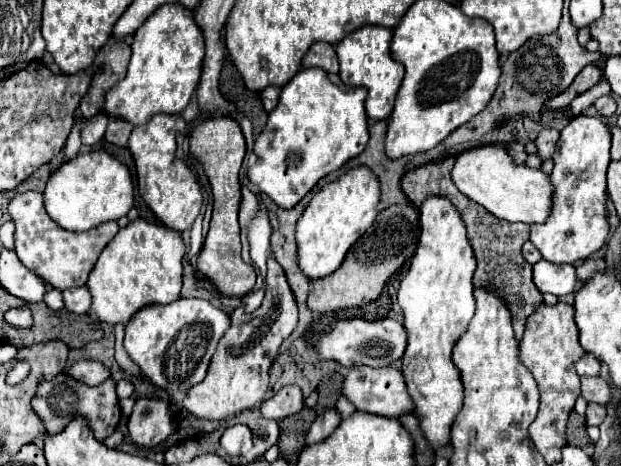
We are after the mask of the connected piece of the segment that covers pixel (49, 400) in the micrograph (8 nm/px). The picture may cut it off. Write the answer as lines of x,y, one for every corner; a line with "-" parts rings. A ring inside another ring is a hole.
65,371
55,375
51,381
39,383
39,389
37,389
35,397
31,399
31,407
41,417
41,421
45,423
47,433
57,433
73,417
85,415
89,419
89,427
95,431
95,437
99,441
105,441
115,431
115,427
121,419
119,397
115,393
115,381
113,379
107,379
105,383
101,383
97,387
89,387
89,385
73,379
71,375
65,375

